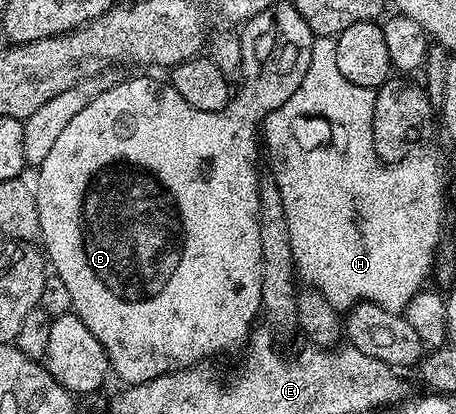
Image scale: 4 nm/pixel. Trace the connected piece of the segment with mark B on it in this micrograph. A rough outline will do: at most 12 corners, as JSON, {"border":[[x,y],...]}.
{"border":[[120,80],[33,188],[128,386],[263,308],[261,129]]}

